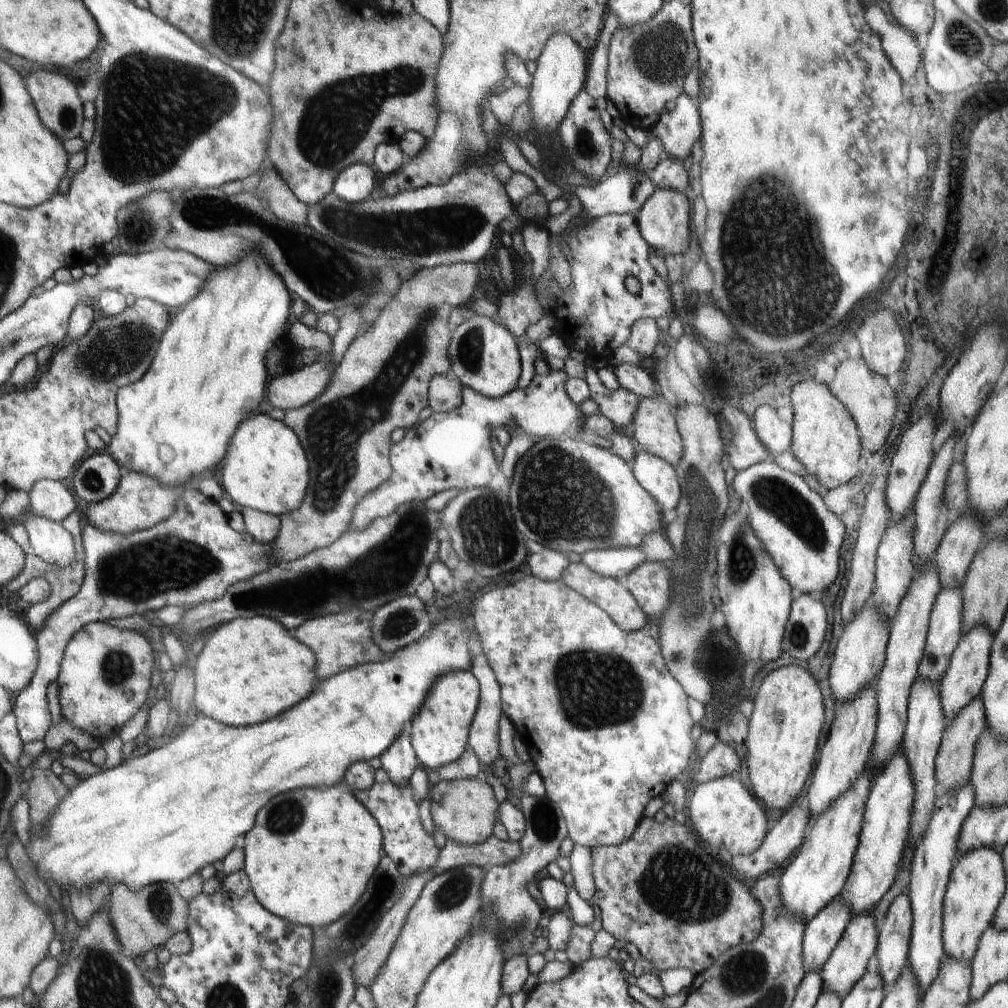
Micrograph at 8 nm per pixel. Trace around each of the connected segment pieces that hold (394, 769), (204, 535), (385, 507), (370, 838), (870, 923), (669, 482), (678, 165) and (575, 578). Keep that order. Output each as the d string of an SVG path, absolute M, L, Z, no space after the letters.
M405 726L399 737L395 738L390 748L382 754L382 768L387 770L388 776L397 784L405 785L410 780L414 768L420 763L411 743L409 727Z
M194 484L186 486L178 498L175 512L158 525L129 535L101 531L94 525L86 525L82 530L84 570L80 590L57 609L54 609L36 634L38 639L39 664L30 684L16 698L12 713L15 714L20 738L25 742L42 741L51 727L50 713L46 700L46 688L59 677L63 654L72 637L84 626L98 621L123 619L134 615L151 616L165 606L195 607L200 603L220 600L237 582L244 582L268 570L278 563L273 557L274 543L261 543L246 531L236 532L230 528L226 514Z
M550 370L546 376L535 374L531 383L525 389L512 390L502 398L488 398L470 387L461 388L461 404L447 413L432 413L424 422L412 428L405 429L406 434L399 442L392 444L390 452L390 478L372 493L368 493L354 510L353 520L349 530L363 531L379 518L390 517L396 509L405 502L426 501L434 494L448 488L470 489L486 486L492 476L498 472L494 451L492 451L493 429L500 426L509 433L522 429L535 439L544 437L563 438L576 430L577 424L584 414L580 406L569 398L565 389L567 374Z
M343 783L290 790L272 798L272 802L260 810L256 830L246 834L243 849L245 863L242 869L251 881L255 897L273 915L312 928L331 925L352 910L385 853L382 828L371 811Z
M873 911L848 921L847 930L843 934L842 940L839 941L838 946L831 953L830 960L826 962L819 972L822 991L836 993L843 999L867 972L866 964L868 964L868 959L876 952L876 947L878 946Z
M641 449L636 452L630 465L634 468L635 477L651 494L664 510L672 510L682 500L682 484L678 472L671 463Z
M666 152L660 156L649 177L655 188L659 189L672 189L686 194L686 188L689 185L688 173L684 169L683 163L672 158Z
M584 562L570 563L562 573L562 582L567 583L572 590L584 595L587 599L595 602L599 607L603 607L611 618L624 630L636 632L642 628L648 627L649 621L643 613L634 595L625 587L622 580L605 577L593 571Z

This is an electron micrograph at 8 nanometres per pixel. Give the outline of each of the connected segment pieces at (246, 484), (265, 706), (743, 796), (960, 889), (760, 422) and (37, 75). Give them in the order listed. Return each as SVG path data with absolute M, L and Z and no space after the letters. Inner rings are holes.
M266 411L252 415L231 438L231 446L218 473L226 497L240 509L250 507L282 517L303 502L309 483L309 464L304 449L287 423L273 419Z
M237 618L212 632L193 675L193 703L203 715L230 726L250 726L278 716L312 694L316 654L276 619Z
M729 776L696 786L686 802L688 825L708 846L726 848L732 856L752 854L766 836L766 812L762 804L742 786L742 781Z
M979 848L973 851L968 851L962 853L961 851L958 851L956 853L956 856L954 857L951 873L949 876L949 881L947 884L947 889L945 892L945 897L943 900L943 949L945 950L945 954L947 953L950 957L955 959L960 959L961 961L966 961L967 963L970 963L971 960L974 958L975 952L977 951L977 946L980 940L980 937L982 936L982 933L988 928L988 926L991 925L993 922L993 919L995 918L995 912L997 911L998 905L1000 904L1001 898L1004 896L1004 893L1006 892L1005 886L1005 870L1003 867L1003 860L1001 857L1001 854L999 852L996 852L995 850L989 849L989 848Z
M759 406L755 410L753 421L755 433L770 457L776 458L791 448L792 425L781 420L775 407Z
M46 67L44 70L36 70L28 76L28 90L31 91L35 106L40 118L56 136L61 139L76 138L80 134L82 126L82 102L78 98L78 92L74 84L62 76L55 69Z

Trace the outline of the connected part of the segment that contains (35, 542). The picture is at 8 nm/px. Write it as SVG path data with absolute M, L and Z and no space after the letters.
M32 512L21 523L25 526L34 557L59 567L67 567L75 562L76 545L72 534L63 527L62 523L52 522L50 519L34 515Z

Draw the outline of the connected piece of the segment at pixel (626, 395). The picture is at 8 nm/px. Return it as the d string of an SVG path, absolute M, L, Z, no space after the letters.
M592 366L586 368L586 380L590 398L598 404L599 412L604 413L617 429L633 422L639 399L633 392L623 389L608 390L599 379L597 370Z

